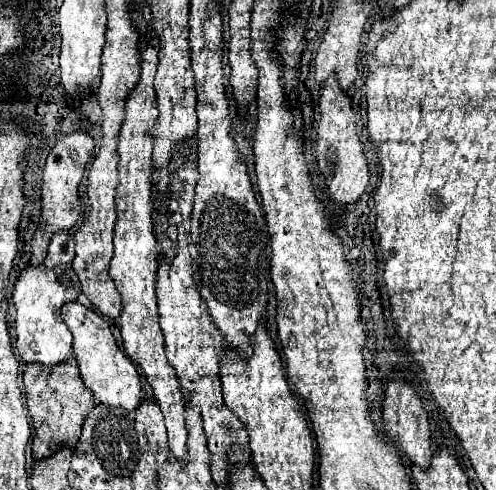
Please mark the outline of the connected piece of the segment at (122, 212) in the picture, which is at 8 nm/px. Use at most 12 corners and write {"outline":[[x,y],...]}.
{"outline":[[155,42],[119,134],[115,254],[123,350],[185,460],[185,402],[165,358],[155,274]]}

